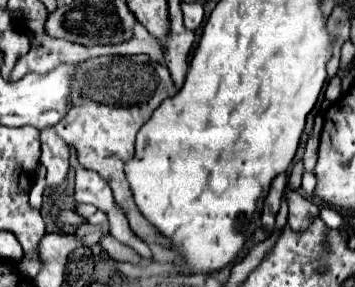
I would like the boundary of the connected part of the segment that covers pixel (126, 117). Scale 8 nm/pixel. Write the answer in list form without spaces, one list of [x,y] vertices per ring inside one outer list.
[[[99,56],[79,62],[75,82],[71,88],[71,110],[55,124],[55,130],[77,152],[77,160],[85,170],[97,172],[109,182],[117,206],[125,212],[135,236],[147,244],[159,244],[169,248],[171,242],[161,238],[159,232],[141,216],[135,206],[129,182],[123,174],[123,164],[133,156],[135,134],[151,118],[153,110],[165,100],[175,96],[177,88],[171,80],[165,64],[159,62],[135,62],[135,56]]]

